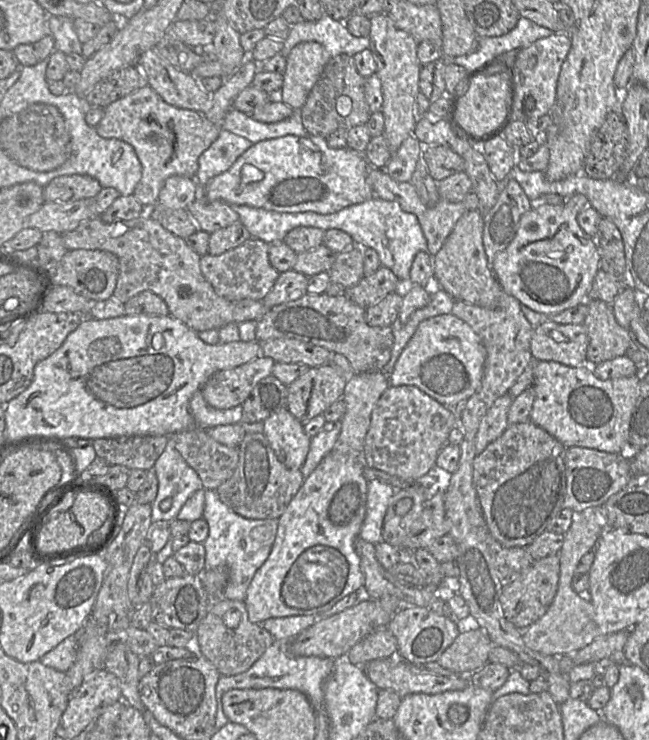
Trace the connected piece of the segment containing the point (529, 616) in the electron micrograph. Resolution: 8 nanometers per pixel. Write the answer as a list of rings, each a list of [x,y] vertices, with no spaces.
[[[558,555],[535,560],[519,578],[503,585],[500,602],[505,618],[520,630],[539,620],[553,602],[558,589],[560,561]]]

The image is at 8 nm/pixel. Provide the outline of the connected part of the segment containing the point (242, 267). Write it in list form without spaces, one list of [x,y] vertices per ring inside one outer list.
[[[249,238],[243,244],[222,254],[202,255],[200,269],[205,279],[220,296],[228,300],[262,300],[272,289],[280,274],[270,264],[268,248],[268,243],[257,238]]]

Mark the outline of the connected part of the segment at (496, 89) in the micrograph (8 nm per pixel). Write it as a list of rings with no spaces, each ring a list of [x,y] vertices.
[[[504,75],[476,76],[467,93],[455,102],[453,121],[475,135],[490,133],[503,121],[508,100]]]

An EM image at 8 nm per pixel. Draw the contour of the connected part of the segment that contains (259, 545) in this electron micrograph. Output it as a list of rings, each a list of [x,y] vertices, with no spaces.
[[[205,490],[202,518],[208,523],[209,533],[203,542],[205,569],[225,565],[229,569],[229,580],[223,598],[244,601],[247,589],[256,573],[268,558],[275,541],[279,518],[248,519],[238,515],[224,504],[216,490]]]

